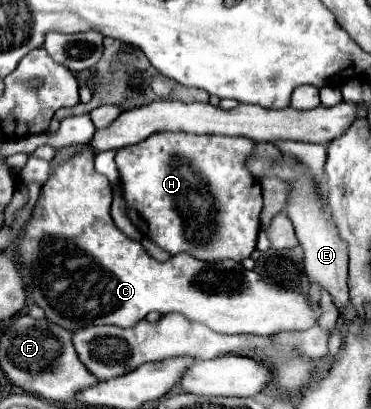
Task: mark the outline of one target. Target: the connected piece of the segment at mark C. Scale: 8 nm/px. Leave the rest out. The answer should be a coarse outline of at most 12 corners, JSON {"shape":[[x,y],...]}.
{"shape":[[82,146],[18,242],[30,298],[76,332],[180,312],[220,334],[316,322],[232,260],[154,260]]}

